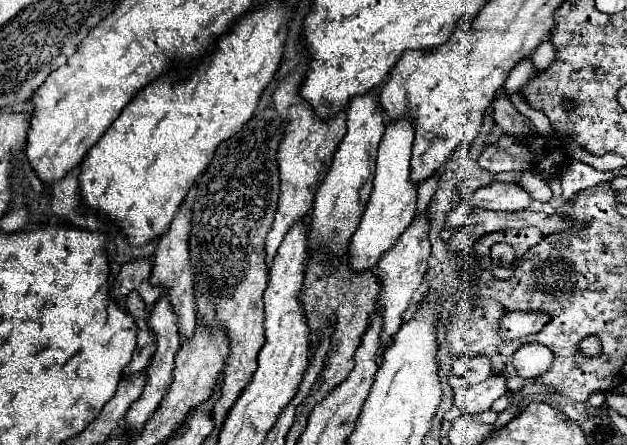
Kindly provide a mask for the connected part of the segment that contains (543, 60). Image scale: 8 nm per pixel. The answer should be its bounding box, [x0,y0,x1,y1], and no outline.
[531,40,555,72]

